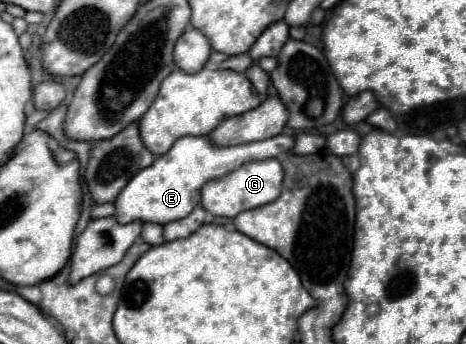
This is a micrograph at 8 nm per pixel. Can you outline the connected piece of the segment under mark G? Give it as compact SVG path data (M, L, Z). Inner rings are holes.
M264 159L264 161L250 161L242 167L230 171L222 179L210 181L202 187L202 207L216 215L216 217L236 217L242 211L256 209L260 205L272 203L282 189L282 167L278 159Z

